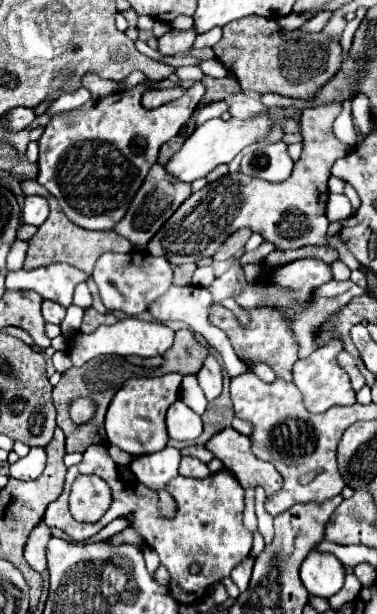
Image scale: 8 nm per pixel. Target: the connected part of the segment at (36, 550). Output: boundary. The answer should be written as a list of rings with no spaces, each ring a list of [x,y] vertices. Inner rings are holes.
[[[41,522],[37,528],[33,528],[27,544],[25,544],[25,560],[35,572],[43,572],[47,568],[45,560],[45,546],[51,538],[51,532],[45,522]]]

